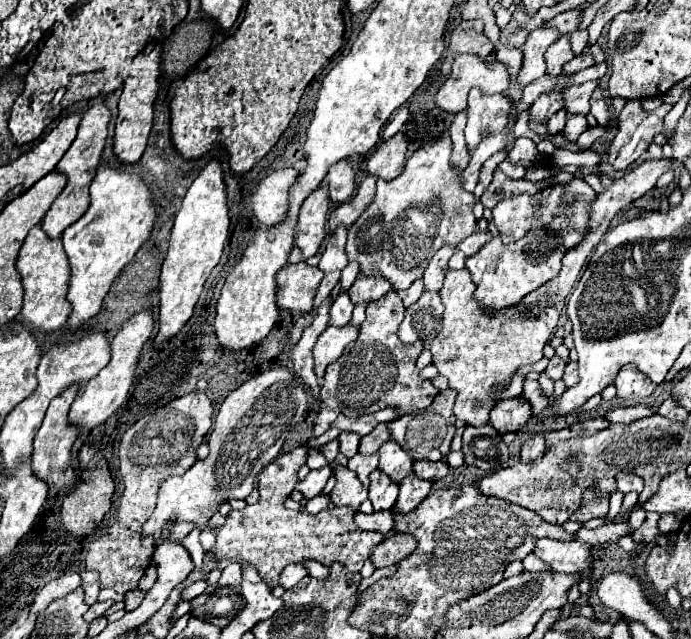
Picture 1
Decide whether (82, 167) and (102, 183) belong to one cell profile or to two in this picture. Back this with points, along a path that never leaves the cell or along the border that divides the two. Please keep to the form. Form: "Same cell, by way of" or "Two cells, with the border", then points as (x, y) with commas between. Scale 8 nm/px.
Two cells, with the border (60, 238), (63, 231), (71, 223), (79, 219), (79, 217), (82, 217), (83, 213), (87, 210), (88, 202), (90, 201), (90, 184), (101, 163)

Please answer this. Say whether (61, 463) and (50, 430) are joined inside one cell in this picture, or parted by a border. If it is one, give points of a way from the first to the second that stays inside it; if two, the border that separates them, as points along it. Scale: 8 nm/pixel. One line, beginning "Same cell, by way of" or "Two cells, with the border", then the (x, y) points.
Same cell, by way of (49, 449)

